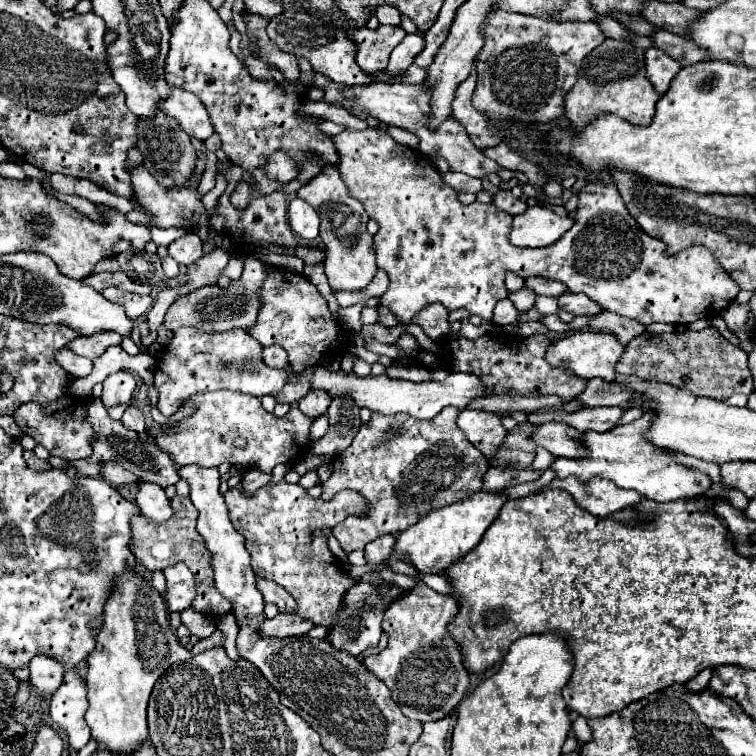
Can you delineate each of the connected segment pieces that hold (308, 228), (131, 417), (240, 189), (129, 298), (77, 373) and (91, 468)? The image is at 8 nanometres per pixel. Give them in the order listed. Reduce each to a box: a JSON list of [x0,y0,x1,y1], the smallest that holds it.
[[288,197,320,239],[122,405,146,433],[232,181,252,209],[102,287,152,319],[56,349,94,377],[70,461,102,477]]

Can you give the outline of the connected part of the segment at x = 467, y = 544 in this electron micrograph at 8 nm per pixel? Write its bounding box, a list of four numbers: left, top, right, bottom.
[390,491,506,573]

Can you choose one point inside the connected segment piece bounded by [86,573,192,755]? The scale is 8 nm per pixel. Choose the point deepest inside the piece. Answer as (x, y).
(136, 645)

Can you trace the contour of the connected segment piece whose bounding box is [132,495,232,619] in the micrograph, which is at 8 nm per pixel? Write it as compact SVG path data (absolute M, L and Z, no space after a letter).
M180 495L172 499L172 509L174 509L174 515L170 517L170 521L166 521L166 525L152 525L152 521L148 521L144 515L138 515L132 519L132 551L136 559L151 572L163 571L178 561L184 561L196 577L198 595L192 603L192 609L198 613L204 613L210 619L220 619L232 611L232 605L214 587L212 553L208 553L206 543L196 529L198 509L192 505L190 497L180 497Z

